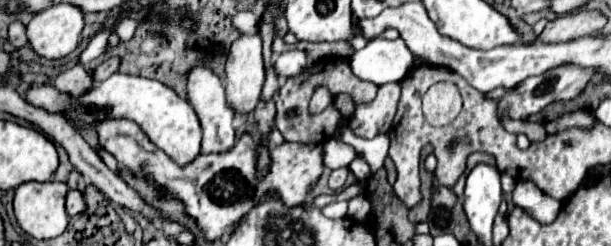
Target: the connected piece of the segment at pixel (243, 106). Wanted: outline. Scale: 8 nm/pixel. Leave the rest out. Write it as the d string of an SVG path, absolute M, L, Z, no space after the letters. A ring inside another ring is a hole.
M242 34L232 42L226 60L226 100L234 112L250 116L260 100L266 66L262 58L262 38L258 34Z

